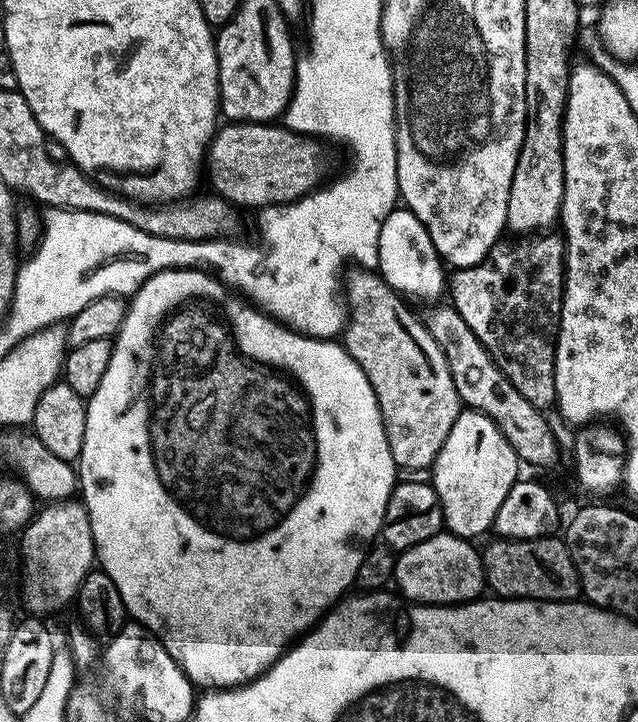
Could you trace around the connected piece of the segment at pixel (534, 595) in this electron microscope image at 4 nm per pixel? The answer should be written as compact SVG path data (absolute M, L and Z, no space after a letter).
M555 535L539 536L533 540L492 538L492 541L482 548L482 559L487 587L493 588L497 597L518 600L575 600L581 595L580 575L574 566L572 555L568 553L568 546L563 539Z

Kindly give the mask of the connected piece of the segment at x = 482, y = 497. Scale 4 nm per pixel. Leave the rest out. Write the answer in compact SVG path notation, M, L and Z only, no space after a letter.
M461 411L430 469L430 483L440 499L447 531L465 538L489 531L495 525L498 506L506 502L506 494L521 475L520 468L521 461L495 420L485 412Z

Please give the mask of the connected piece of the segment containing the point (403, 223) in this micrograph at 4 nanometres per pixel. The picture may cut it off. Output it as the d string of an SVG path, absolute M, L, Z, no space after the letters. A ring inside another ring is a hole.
M393 208L382 222L382 230L378 234L379 275L395 292L405 297L417 296L420 300L436 300L446 292L446 271L440 255L436 252L434 242L418 222L418 218L407 208ZM408 295L408 296L407 296Z

